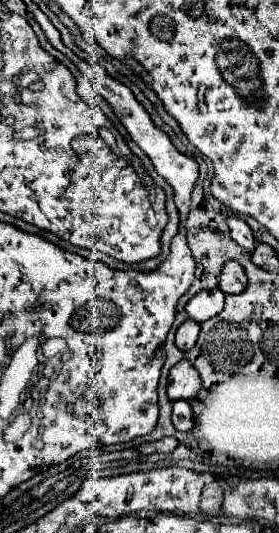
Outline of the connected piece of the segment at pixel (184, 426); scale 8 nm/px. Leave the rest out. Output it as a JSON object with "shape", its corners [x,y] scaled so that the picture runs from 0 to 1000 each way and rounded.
{"shape":[[[642,750],[642,754],[620,754],[620,799],[642,807],[642,811],[677,811],[692,807],[699,799],[699,780],[692,780],[692,765],[677,754],[663,750]]]}

